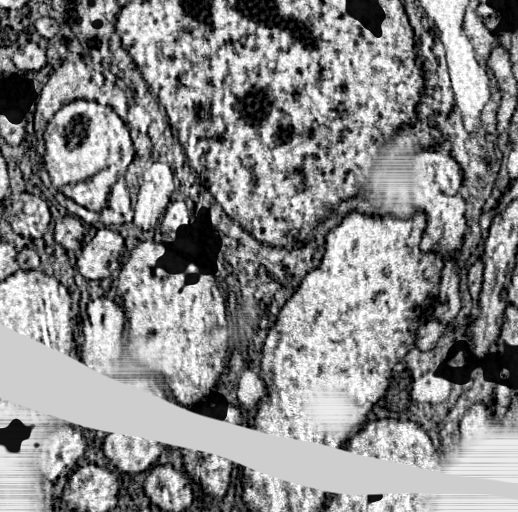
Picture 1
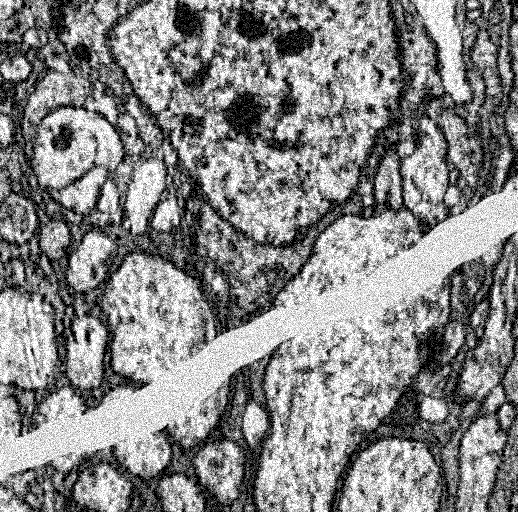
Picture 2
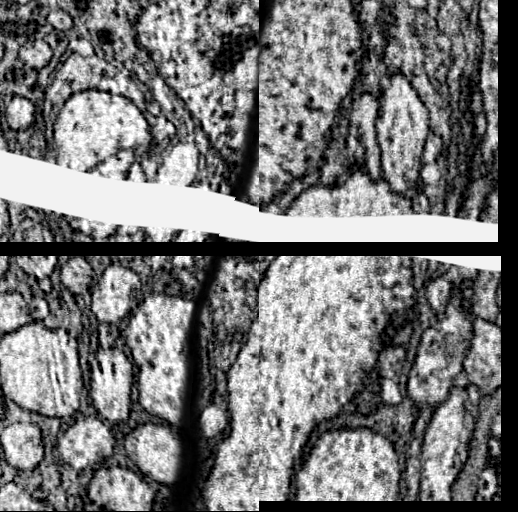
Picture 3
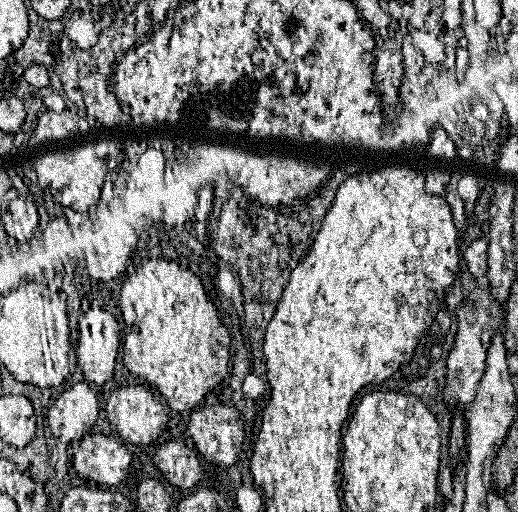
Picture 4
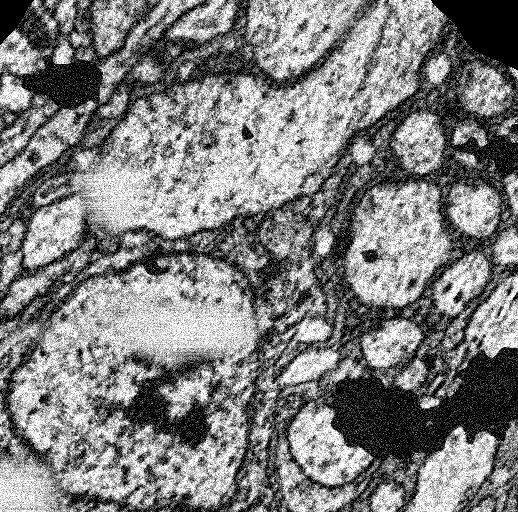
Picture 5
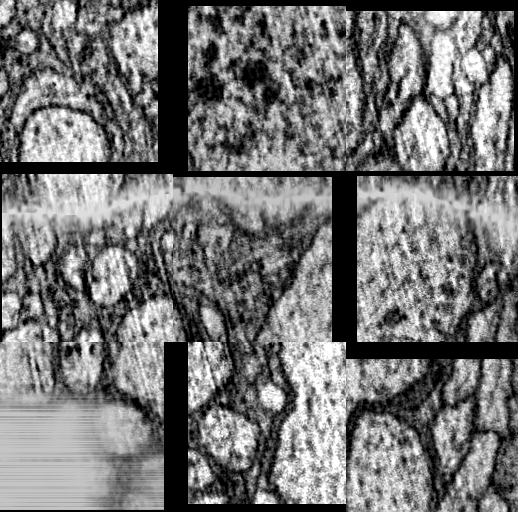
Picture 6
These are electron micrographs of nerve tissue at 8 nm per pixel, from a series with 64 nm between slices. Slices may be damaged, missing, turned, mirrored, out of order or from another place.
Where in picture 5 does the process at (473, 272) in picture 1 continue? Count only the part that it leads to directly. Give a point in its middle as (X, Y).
(117, 103)

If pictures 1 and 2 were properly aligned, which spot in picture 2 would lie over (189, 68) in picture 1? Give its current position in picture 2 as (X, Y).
(180, 84)

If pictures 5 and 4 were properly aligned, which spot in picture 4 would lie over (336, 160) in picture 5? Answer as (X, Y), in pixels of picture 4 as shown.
(270, 364)

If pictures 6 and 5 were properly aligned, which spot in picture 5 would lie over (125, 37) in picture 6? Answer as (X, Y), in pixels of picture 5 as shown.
(212, 488)

